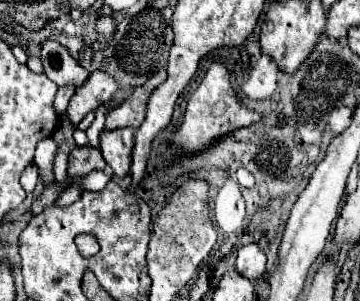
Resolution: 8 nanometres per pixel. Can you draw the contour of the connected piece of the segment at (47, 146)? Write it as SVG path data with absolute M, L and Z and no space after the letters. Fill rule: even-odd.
M44 138L38 142L36 146L36 154L34 154L34 162L40 168L40 172L46 178L46 184L50 184L54 180L52 168L54 168L54 154L56 154L56 144L52 138Z

